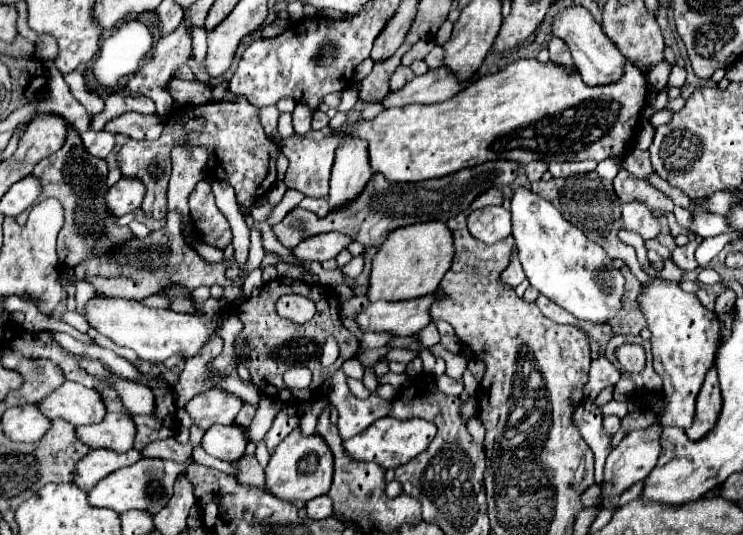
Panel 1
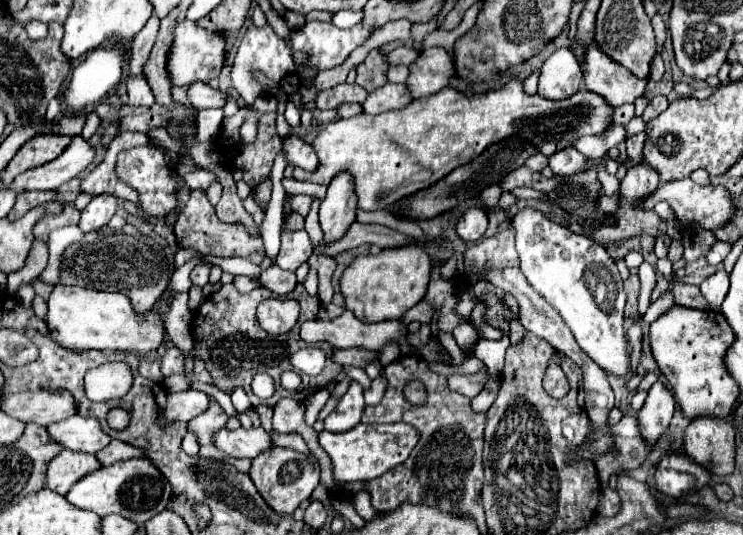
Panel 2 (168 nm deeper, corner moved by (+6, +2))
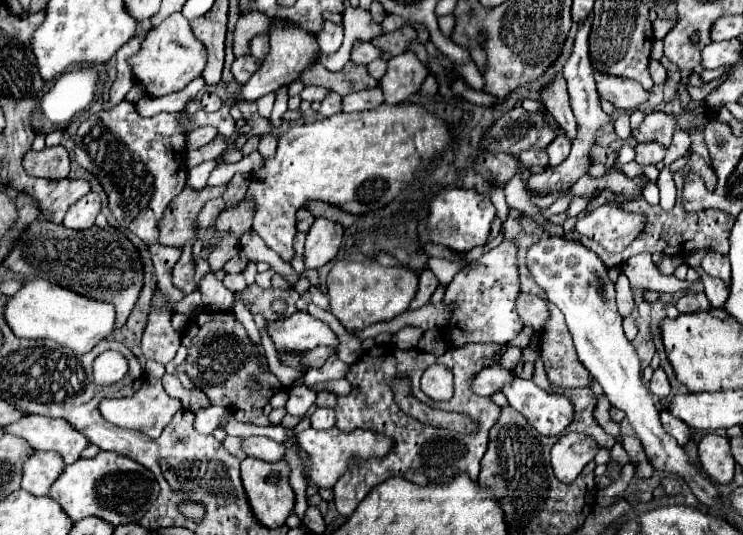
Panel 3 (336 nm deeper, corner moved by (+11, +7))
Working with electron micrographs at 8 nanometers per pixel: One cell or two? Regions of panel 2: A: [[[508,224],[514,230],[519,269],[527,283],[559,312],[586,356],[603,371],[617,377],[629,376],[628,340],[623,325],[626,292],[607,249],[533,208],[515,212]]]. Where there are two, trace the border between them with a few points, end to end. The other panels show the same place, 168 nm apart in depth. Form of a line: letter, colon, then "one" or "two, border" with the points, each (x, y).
A: one

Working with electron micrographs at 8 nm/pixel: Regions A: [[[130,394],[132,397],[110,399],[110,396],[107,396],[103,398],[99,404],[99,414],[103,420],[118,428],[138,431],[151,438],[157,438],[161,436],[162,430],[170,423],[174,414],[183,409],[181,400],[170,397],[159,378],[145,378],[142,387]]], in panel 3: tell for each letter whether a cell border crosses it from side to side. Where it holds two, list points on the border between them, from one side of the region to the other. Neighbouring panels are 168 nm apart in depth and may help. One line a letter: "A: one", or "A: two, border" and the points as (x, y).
A: one

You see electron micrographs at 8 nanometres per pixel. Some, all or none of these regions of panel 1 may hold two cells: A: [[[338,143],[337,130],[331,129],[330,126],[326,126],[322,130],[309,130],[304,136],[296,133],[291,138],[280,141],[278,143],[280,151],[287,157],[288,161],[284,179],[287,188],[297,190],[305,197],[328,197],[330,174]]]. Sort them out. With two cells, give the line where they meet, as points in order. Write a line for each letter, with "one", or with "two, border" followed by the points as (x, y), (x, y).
A: one

